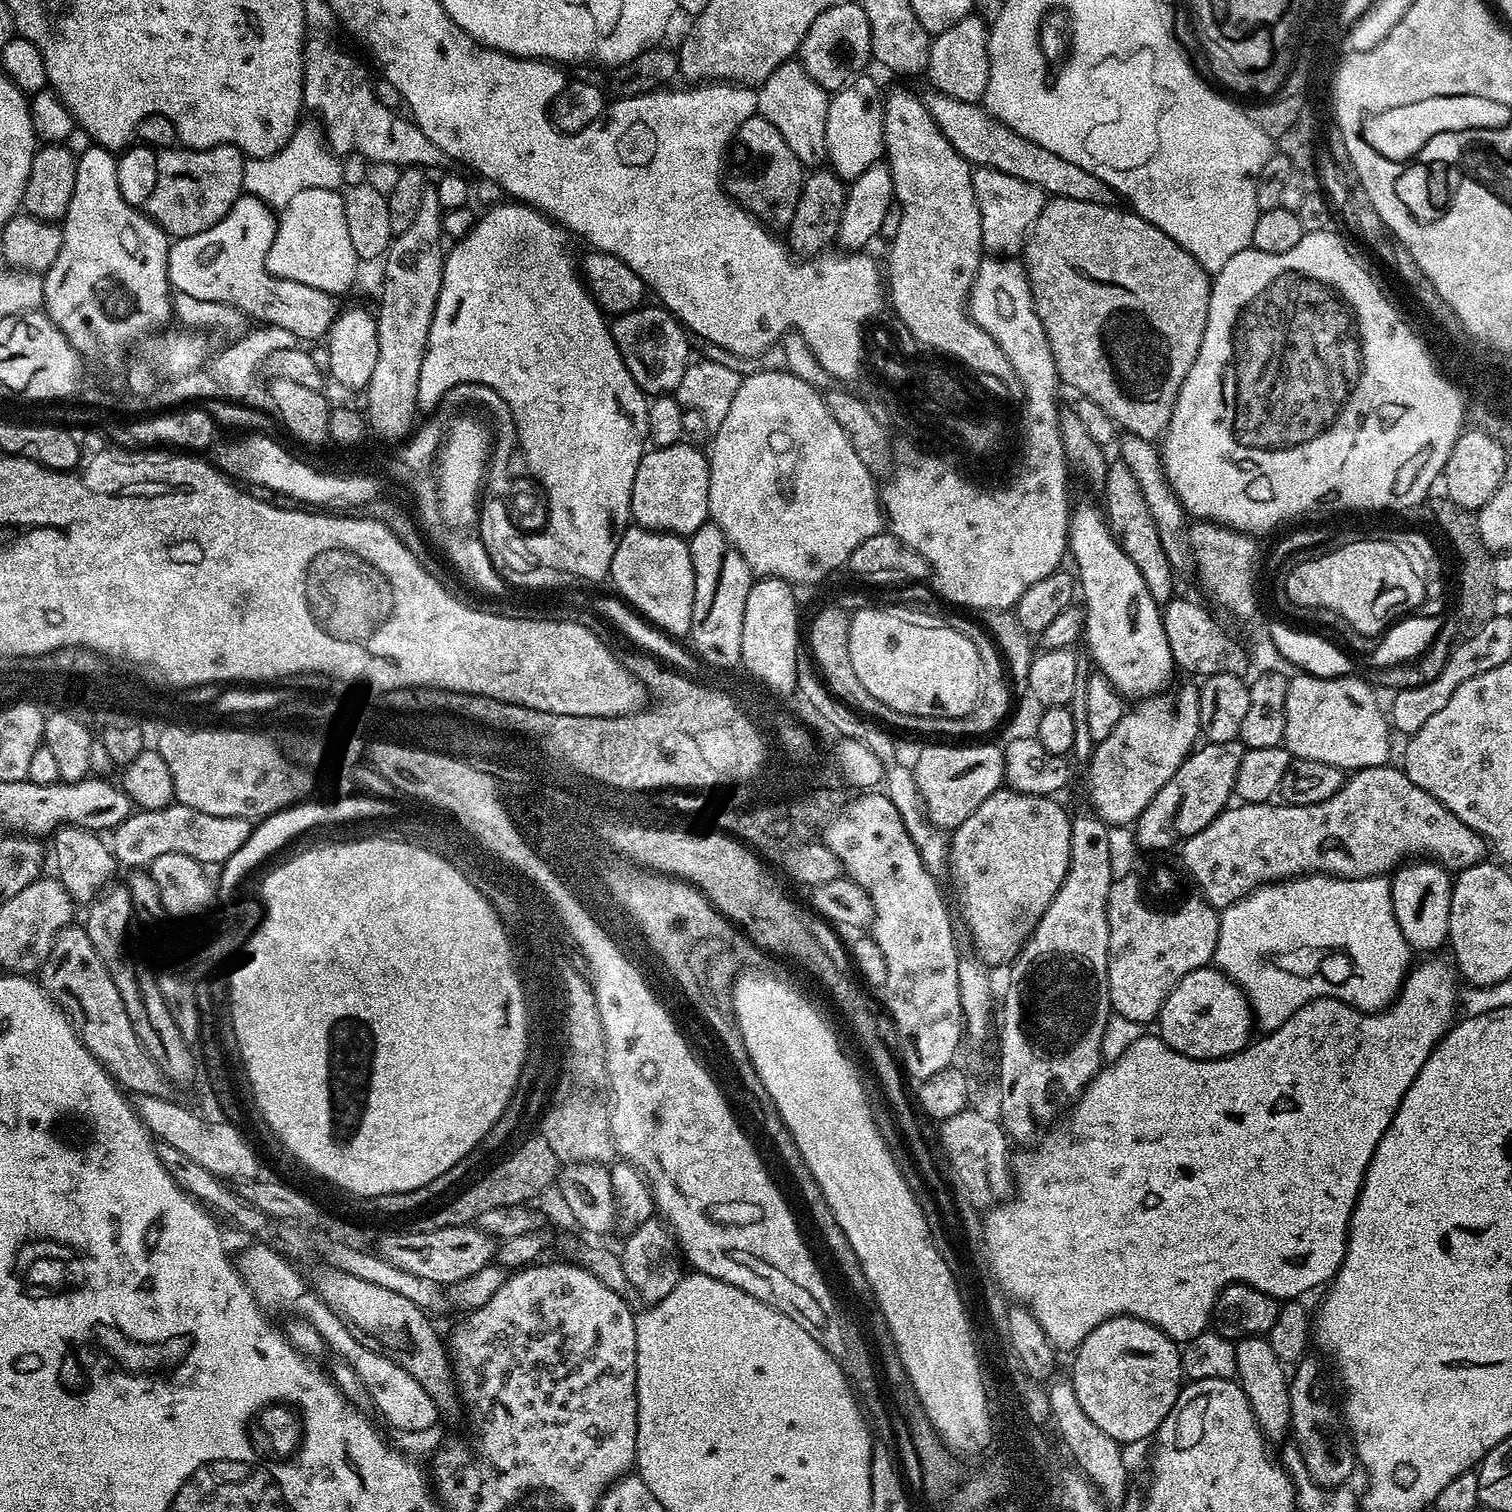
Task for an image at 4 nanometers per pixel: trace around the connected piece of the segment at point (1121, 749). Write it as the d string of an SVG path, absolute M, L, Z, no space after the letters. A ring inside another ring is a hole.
M1194 683L1184 684L1173 696L1157 694L1139 701L1136 712L1125 711L1124 717L1110 730L1104 740L1099 741L1087 761L1088 800L1092 803L1091 811L1107 825L1131 825L1150 806L1154 794L1166 786L1184 767L1184 759L1197 747L1200 731L1200 689Z

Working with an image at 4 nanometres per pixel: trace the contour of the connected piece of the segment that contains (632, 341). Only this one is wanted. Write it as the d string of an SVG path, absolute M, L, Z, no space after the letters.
M648 307L615 317L610 327L627 370L639 388L648 396L667 395L679 386L690 363L690 338L681 322L667 309Z

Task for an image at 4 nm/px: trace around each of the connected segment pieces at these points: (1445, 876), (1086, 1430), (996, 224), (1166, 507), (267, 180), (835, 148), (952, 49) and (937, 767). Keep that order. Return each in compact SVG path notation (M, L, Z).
M1428 858L1405 862L1391 873L1394 918L1406 938L1408 947L1420 954L1432 954L1435 948L1445 947L1450 926L1452 881L1448 869Z
M1071 1379L1056 1380L1052 1385L1047 1385L1048 1412L1050 1420L1056 1423L1059 1439L1070 1448L1073 1458L1085 1474L1087 1481L1098 1493L1101 1501L1105 1505L1120 1506L1125 1501L1125 1497L1130 1492L1128 1487L1128 1464L1124 1461L1125 1449L1117 1440L1110 1438L1110 1434L1105 1434L1103 1430L1098 1430L1094 1422L1090 1422L1086 1410L1082 1410L1082 1405L1078 1402L1078 1394L1074 1394L1074 1386Z
M977 167L972 173L974 194L978 198L982 218L982 242L984 252L1004 254L1008 247L1021 238L1027 237L1033 222L1042 214L1046 203L1046 193L1036 185L1011 177L996 169Z
M1124 432L1119 437L1119 442L1118 458L1123 464L1130 466L1130 474L1134 474L1138 486L1142 486L1142 498L1146 498L1146 506L1150 509L1150 518L1154 518L1154 522L1158 526L1158 538L1162 538L1162 550L1166 552L1166 558L1173 573L1180 574L1187 568L1189 571L1193 567L1190 538L1188 537L1190 517L1180 505L1180 499L1174 494L1174 490L1168 485L1159 451L1154 447L1153 441L1138 438L1133 432Z
M301 123L296 133L273 156L257 156L245 159L242 170L242 186L244 192L256 196L263 204L273 210L281 210L287 206L296 194L302 190L332 190L332 160L334 153L328 147L319 123Z
M861 74L854 77L845 88L831 93L826 114L826 160L831 171L835 172L841 180L851 182L857 180L866 169L877 163L885 155L884 151L884 98L885 93L868 77Z
M969 14L954 22L950 30L935 33L926 69L926 77L935 91L966 103L980 104L983 101L990 74L988 29L989 25L980 16Z
M932 742L929 748L924 748L917 758L916 764L911 765L914 774L914 782L920 791L920 800L924 804L924 812L928 815L928 821L941 830L955 830L990 794L1001 791L1005 783L1004 778L1004 750L998 743L984 744L988 742L968 742L965 748L951 748L948 742Z

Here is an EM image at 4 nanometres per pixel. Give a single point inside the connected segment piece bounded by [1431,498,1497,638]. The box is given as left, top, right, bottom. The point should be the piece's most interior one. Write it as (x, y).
(1475, 606)

